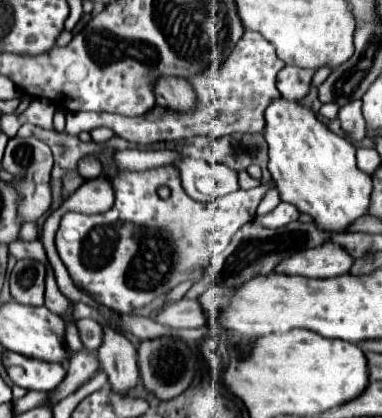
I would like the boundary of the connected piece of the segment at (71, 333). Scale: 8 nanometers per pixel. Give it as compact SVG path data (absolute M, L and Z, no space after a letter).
M66 322L66 346L72 350L72 352L78 352L82 350L82 340L80 340L80 334L78 334L78 328L76 324L72 322Z

